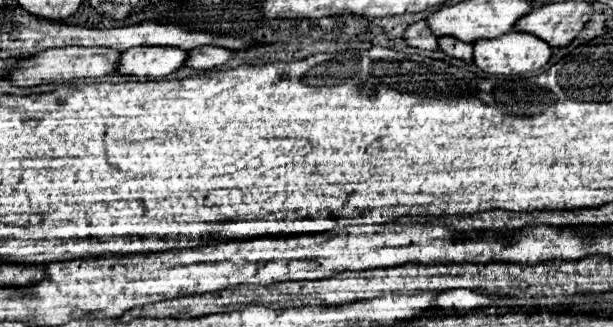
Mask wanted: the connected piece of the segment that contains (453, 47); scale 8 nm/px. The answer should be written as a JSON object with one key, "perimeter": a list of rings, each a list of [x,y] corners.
{"perimeter":[[[448,36],[440,38],[440,50],[446,56],[456,58],[456,60],[464,60],[464,62],[470,62],[472,60],[472,44],[466,44],[466,42],[448,38]]]}

